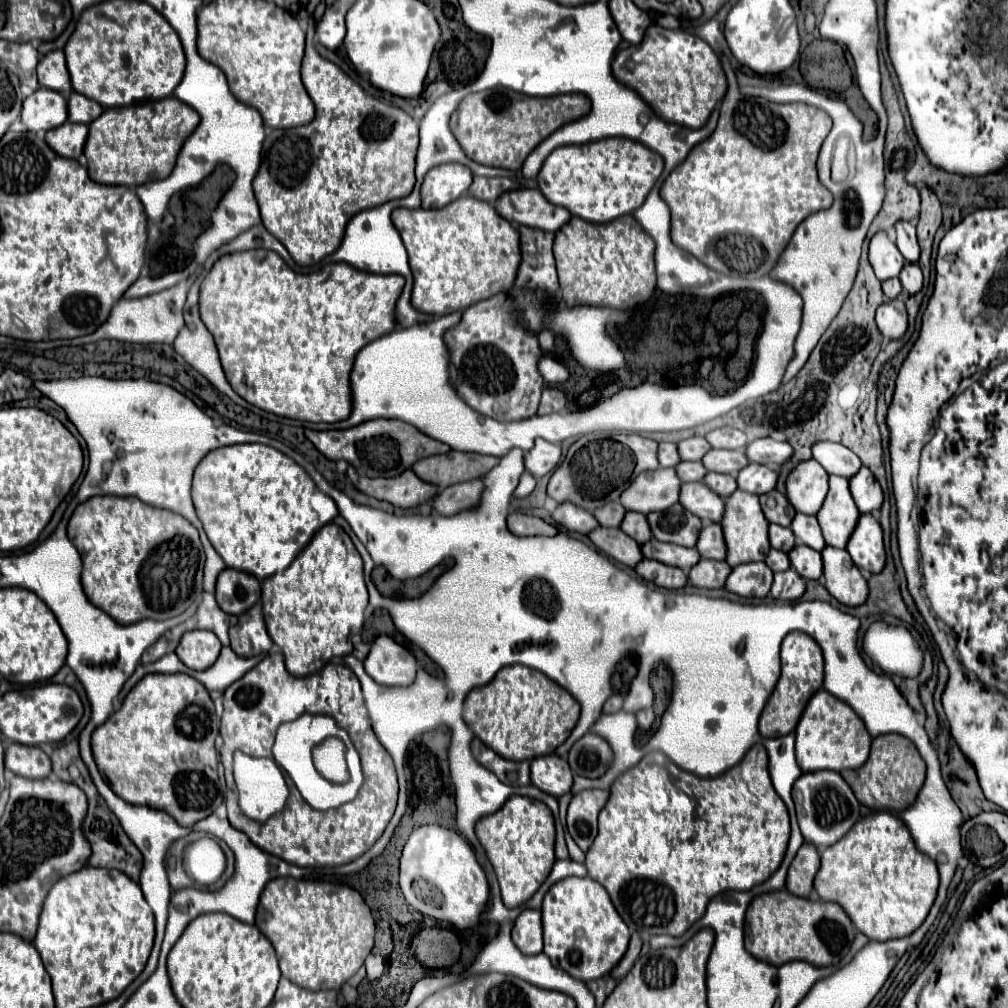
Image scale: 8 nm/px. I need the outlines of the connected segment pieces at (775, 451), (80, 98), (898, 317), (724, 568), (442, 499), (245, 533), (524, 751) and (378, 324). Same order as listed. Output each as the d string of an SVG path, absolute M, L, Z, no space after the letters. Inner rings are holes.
M757 438L747 444L745 454L749 462L765 464L771 468L779 468L789 456L791 456L791 446L787 442L777 442L773 438Z
M71 92L67 100L69 100L69 120L71 122L91 124L103 112L101 104L97 104L95 100L91 100L91 98L83 96L83 94Z
M901 298L887 300L877 308L877 326L883 334L883 338L899 338L907 330L907 312Z
M701 558L691 570L689 570L689 582L697 588L723 588L725 578L729 576L731 566L727 562L707 560Z
M481 480L453 484L453 486L443 488L441 494L435 496L431 500L431 506L435 512L439 512L443 516L451 516L451 514L457 514L465 508L473 508L479 502L481 490L483 490Z
M233 444L211 450L195 468L191 496L203 530L223 562L259 580L285 570L311 536L337 516L337 504L331 496L323 494L295 460L265 444Z
M513 664L479 688L473 688L463 704L463 718L473 734L507 760L533 760L551 754L571 734L579 718L579 702L543 672Z
M245 250L245 252L233 252L233 254L225 254L221 256L211 270L207 272L205 280L201 282L199 288L199 312L201 312L201 320L207 326L207 330L213 334L217 348L219 348L219 356L221 356L221 366L225 370L225 376L231 384L231 388L249 404L265 410L265 412L273 412L285 418L297 418L303 422L339 422L345 420L351 414L351 388L349 388L349 372L353 368L353 360L355 354L369 344L371 340L391 332L395 328L395 302L403 290L405 278L391 274L391 276L375 276L371 272L359 272L357 268L351 268L349 264L327 264L323 266L319 272L313 274L297 274L293 272L279 254L271 252L271 250Z

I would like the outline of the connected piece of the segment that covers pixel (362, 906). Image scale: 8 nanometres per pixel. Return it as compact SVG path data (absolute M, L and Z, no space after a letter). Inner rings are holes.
M291 876L269 880L255 914L255 926L267 936L277 952L281 974L307 990L339 990L365 962L373 948L375 922L363 896L345 886L319 880L297 880Z

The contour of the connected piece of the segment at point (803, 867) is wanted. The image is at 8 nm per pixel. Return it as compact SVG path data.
M803 844L791 862L785 888L795 896L807 898L809 892L813 890L813 878L817 870L819 870L817 848L813 844Z

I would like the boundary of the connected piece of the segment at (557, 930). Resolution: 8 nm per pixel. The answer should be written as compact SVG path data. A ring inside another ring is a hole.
M569 876L549 888L541 906L543 952L551 962L577 980L595 980L609 974L627 950L629 928L613 908L607 890L589 876Z

